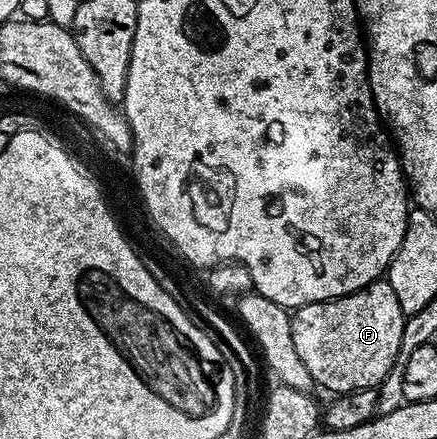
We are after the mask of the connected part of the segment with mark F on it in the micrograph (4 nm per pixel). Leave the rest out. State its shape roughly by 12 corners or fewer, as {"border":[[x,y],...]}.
{"border":[[380,279],[294,310],[328,394],[378,389],[404,320]]}

